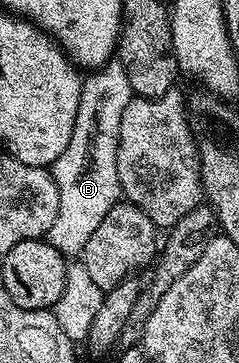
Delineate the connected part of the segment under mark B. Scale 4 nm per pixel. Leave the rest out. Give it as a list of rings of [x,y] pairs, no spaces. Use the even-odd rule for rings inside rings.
[[[117,59],[89,72],[81,82],[80,104],[74,117],[74,133],[70,133],[70,145],[66,145],[66,150],[50,168],[54,185],[58,187],[58,215],[46,238],[65,257],[76,257],[83,252],[86,241],[90,241],[103,217],[120,201],[116,153],[122,115],[133,98],[125,67]]]

